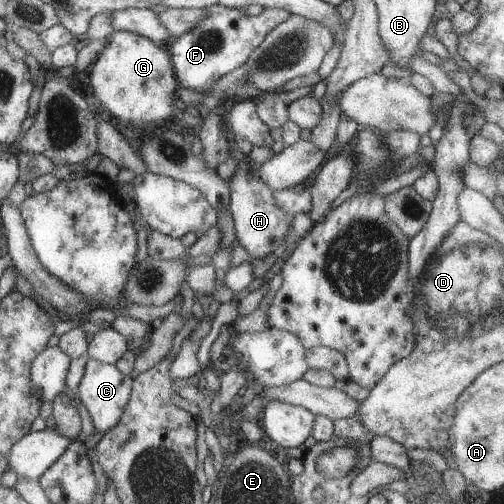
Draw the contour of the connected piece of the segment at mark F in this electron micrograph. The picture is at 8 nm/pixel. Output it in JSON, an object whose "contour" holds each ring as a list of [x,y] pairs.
{"contour":[[[221,5],[208,6],[207,16],[201,18],[199,24],[195,24],[185,34],[174,36],[165,46],[179,86],[203,94],[217,78],[241,66],[255,47],[259,46],[265,34],[289,15],[285,8],[263,8],[260,14],[248,17],[238,9]]]}

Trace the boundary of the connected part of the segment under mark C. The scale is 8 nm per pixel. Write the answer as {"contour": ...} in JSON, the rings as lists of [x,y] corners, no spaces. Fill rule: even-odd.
{"contour":[[[87,359],[83,375],[75,388],[81,404],[87,409],[91,424],[99,434],[113,428],[123,414],[123,409],[130,397],[132,378],[121,374],[114,364]]]}

